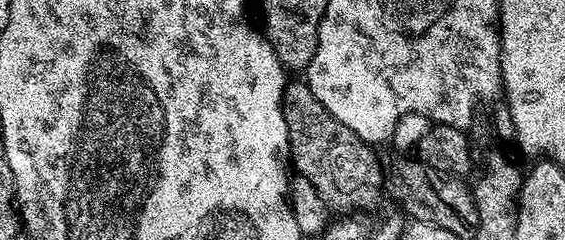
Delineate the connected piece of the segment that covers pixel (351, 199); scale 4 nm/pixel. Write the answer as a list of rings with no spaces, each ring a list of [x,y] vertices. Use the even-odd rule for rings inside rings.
[[[292,79],[287,85],[283,95],[283,113],[287,123],[287,141],[291,147],[290,163],[298,175],[309,178],[313,182],[313,190],[321,194],[321,198],[327,203],[328,209],[337,210],[339,214],[359,214],[362,208],[375,208],[382,200],[385,200],[385,164],[379,161],[379,156],[372,145],[367,144],[357,134],[353,134],[341,122],[337,122],[317,102],[313,90],[307,84],[306,79]]]

